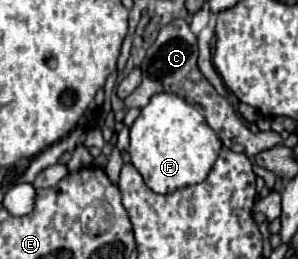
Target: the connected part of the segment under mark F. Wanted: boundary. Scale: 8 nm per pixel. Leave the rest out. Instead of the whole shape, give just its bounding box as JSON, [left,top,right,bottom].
[131,93,221,195]

